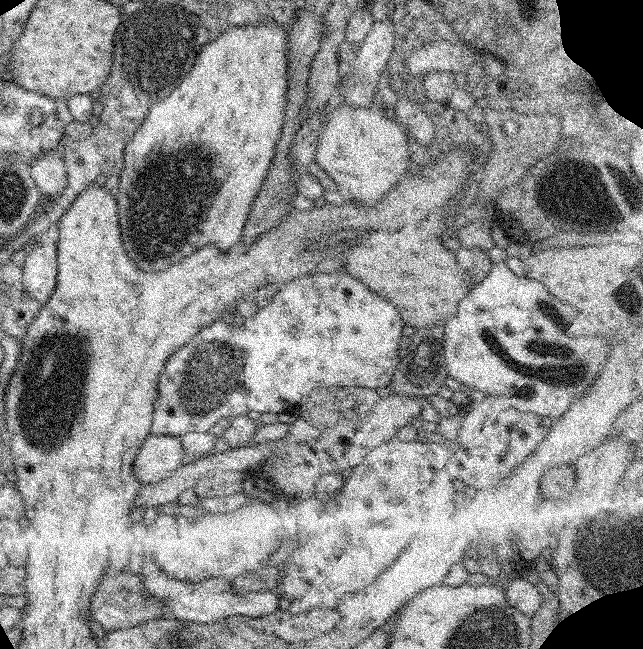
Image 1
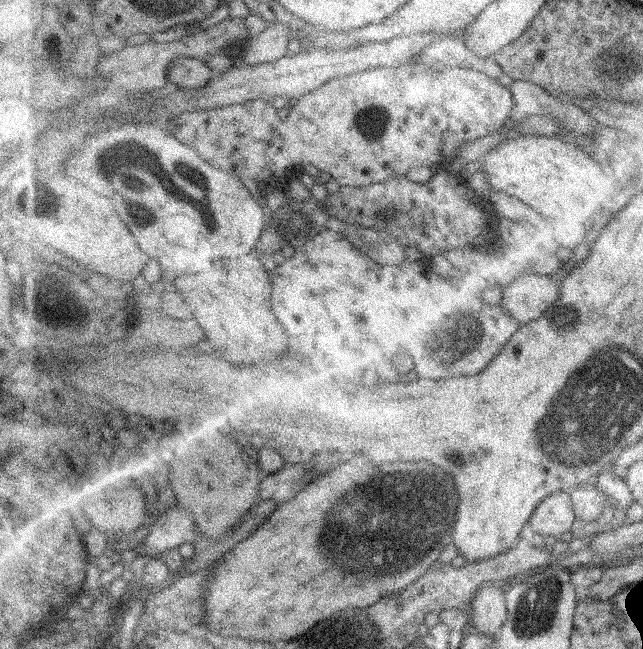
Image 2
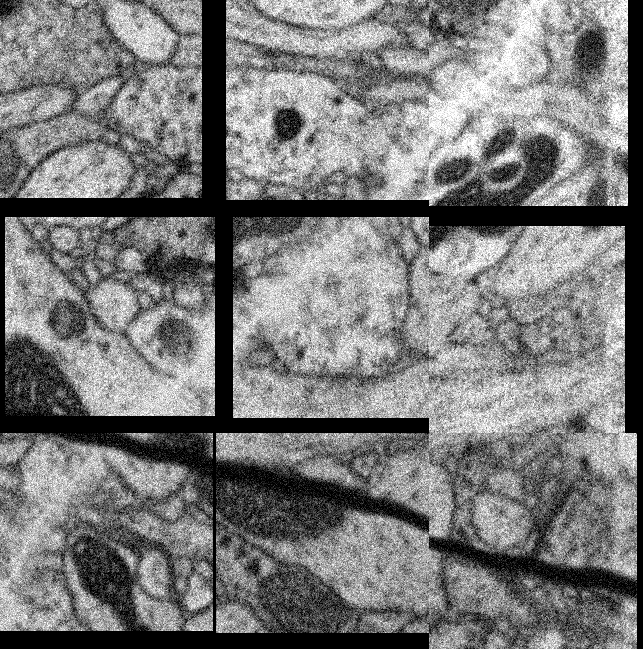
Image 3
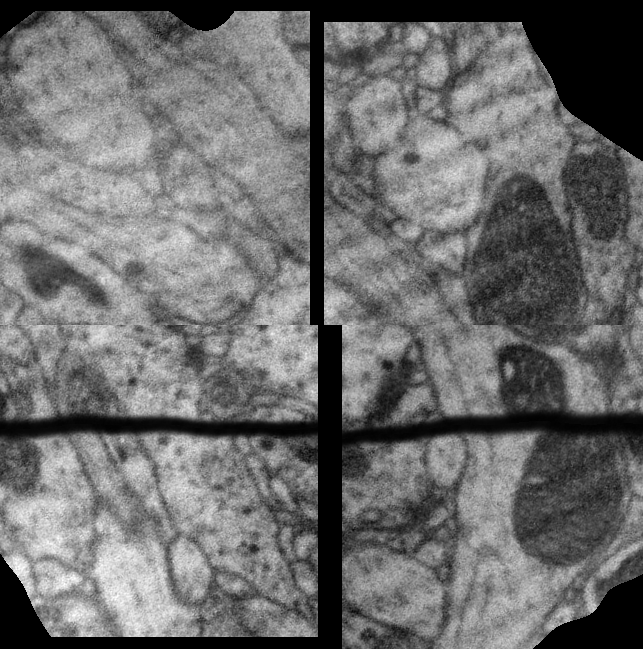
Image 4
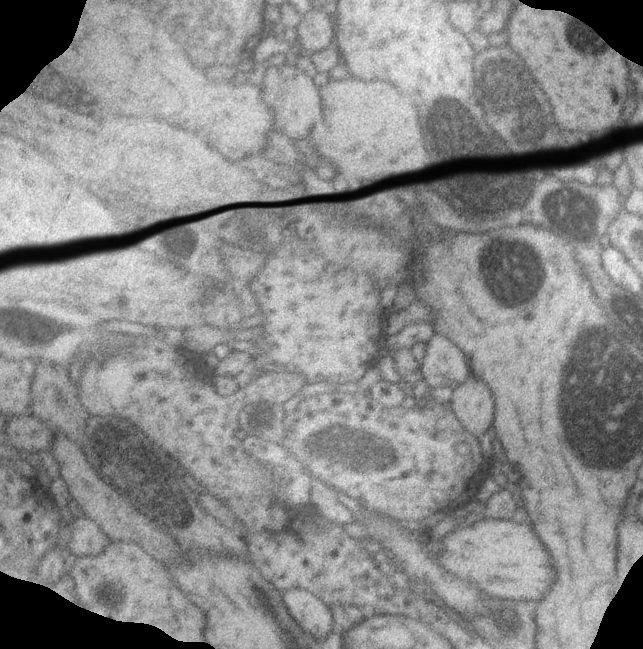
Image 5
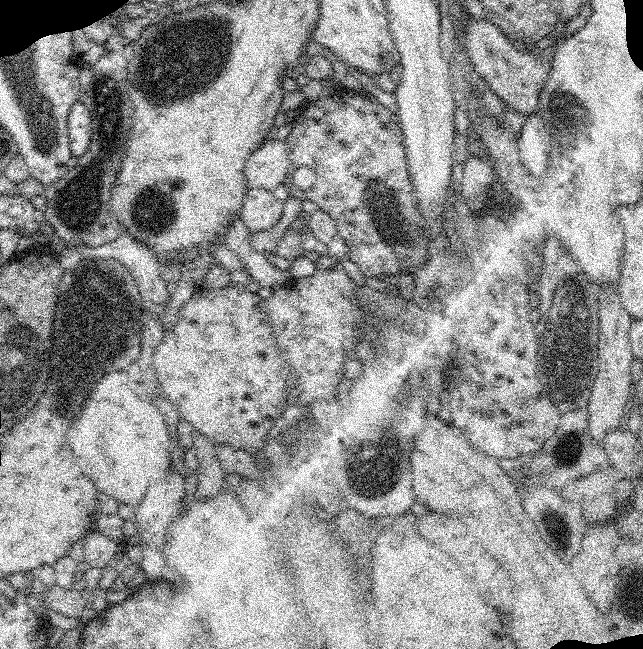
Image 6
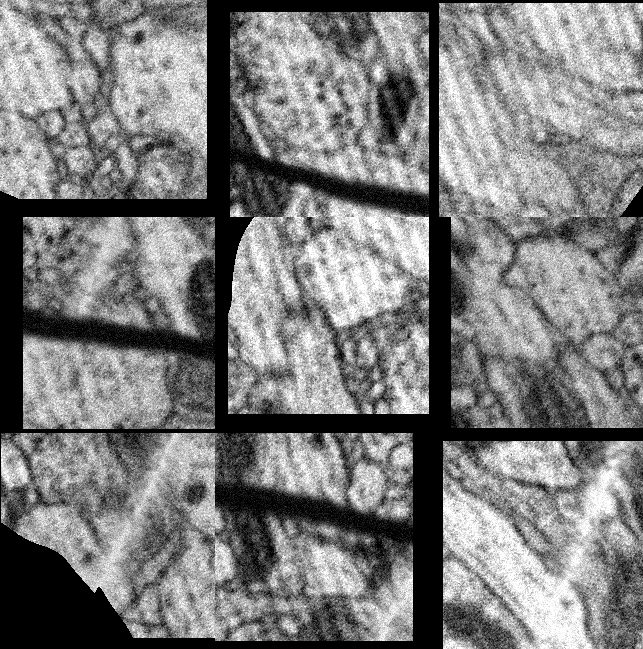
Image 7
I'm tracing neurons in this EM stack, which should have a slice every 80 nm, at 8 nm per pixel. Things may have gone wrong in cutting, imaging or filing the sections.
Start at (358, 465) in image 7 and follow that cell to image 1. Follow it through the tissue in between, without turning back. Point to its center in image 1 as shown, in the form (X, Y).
(160, 456)

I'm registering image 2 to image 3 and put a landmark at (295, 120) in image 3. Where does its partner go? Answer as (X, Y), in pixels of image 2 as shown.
(362, 119)

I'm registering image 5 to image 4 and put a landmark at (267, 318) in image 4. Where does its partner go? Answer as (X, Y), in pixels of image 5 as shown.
(268, 305)

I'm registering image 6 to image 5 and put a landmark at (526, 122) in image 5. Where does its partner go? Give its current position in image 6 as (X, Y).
(14, 345)

